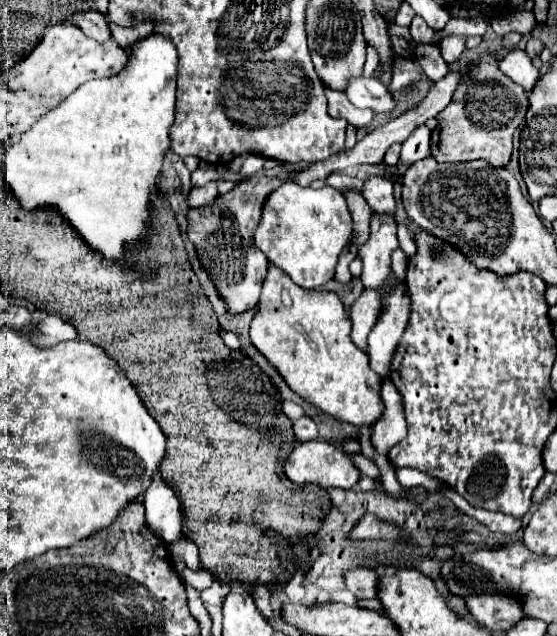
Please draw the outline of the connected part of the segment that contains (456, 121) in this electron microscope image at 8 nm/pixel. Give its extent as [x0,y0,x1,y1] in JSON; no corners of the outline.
[432,52,528,168]

